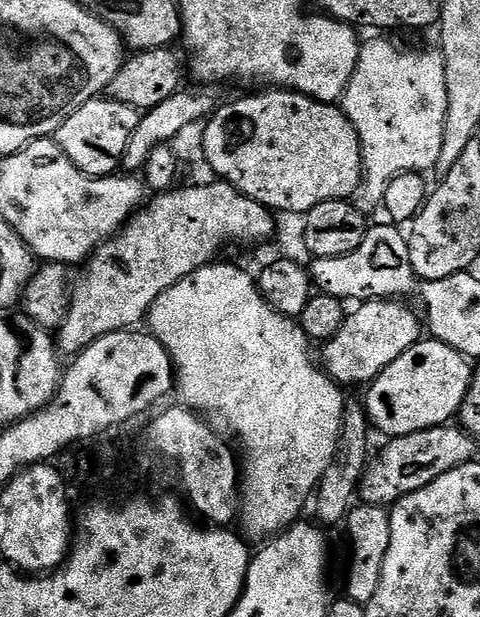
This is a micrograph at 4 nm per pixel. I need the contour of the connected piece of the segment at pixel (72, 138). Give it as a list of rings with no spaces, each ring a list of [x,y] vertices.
[[[97,98],[86,102],[62,126],[55,134],[56,144],[82,170],[87,176],[111,176],[121,171],[126,148],[130,146],[130,138],[138,130],[142,113],[138,108],[131,108],[117,100]]]

